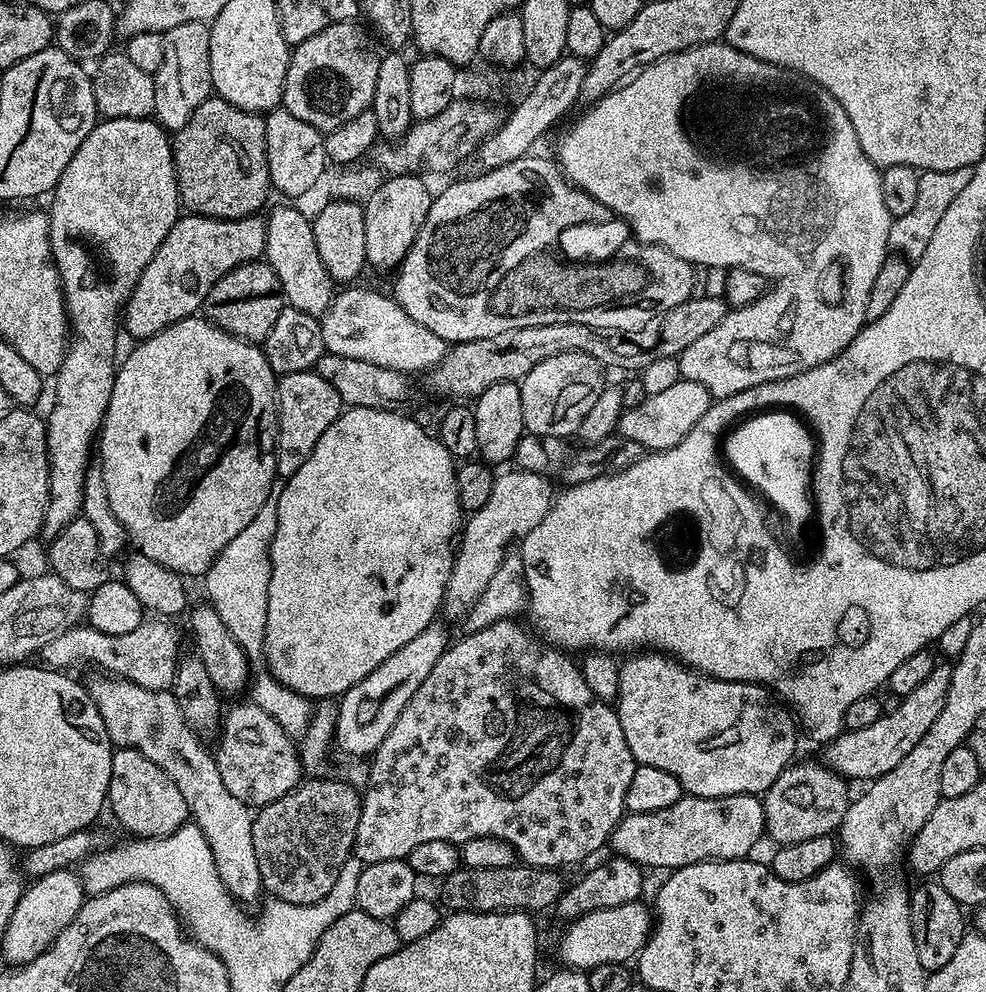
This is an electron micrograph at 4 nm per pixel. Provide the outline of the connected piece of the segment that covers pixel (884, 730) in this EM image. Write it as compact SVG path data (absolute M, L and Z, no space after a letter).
M937 663L930 678L926 678L926 682L922 682L922 686L916 687L909 696L903 697L897 711L880 716L874 726L866 726L853 732L845 730L823 745L823 763L852 782L871 782L894 770L894 766L898 766L898 762L902 762L902 758L906 758L906 754L910 754L910 750L914 750L914 746L922 742L922 734L926 734L926 730L934 726L938 714L942 714L942 706L946 706L946 694L950 690L951 677L952 664Z

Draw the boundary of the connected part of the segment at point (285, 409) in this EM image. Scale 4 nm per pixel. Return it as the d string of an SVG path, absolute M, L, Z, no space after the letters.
M314 370L299 372L298 374L286 374L279 377L276 386L276 475L280 478L293 476L310 458L314 446L318 446L318 438L334 426L345 405L342 398L338 398L338 390L326 382Z

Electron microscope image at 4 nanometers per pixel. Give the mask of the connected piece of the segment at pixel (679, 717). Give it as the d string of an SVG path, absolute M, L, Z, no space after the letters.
M644 650L639 654L629 655L625 660L628 661L620 664L618 696L614 701L614 707L622 722L622 734L626 738L626 746L630 746L630 754L634 754L637 764L658 766L658 770L666 770L666 774L674 774L674 778L678 778L678 782L684 787L687 795L714 798L715 796L737 796L738 794L747 796L763 794L776 781L778 774L782 774L785 768L793 763L795 756L792 755L796 752L796 728L798 732L797 721L783 703L768 704L767 696L770 696L770 692L764 685L747 684L737 680L719 680L713 676L705 676L703 672L681 664L675 656L667 655L659 650Z

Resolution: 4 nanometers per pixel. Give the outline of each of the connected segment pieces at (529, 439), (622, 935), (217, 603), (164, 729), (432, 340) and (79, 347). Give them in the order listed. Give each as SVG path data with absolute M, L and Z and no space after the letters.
M526 434L518 442L514 450L512 460L515 467L521 472L534 472L539 476L556 478L559 472L564 472L565 485L590 482L590 478L603 476L606 472L619 472L622 468L628 468L635 460L640 460L646 455L646 449L638 442L630 442L626 437L613 434L602 438L598 450L584 450L577 456L568 453L569 441L562 436L534 436Z
M635 900L606 910L594 910L571 921L560 936L560 964L573 970L587 970L606 962L628 964L643 948L652 933L653 913L644 902Z
M276 479L270 486L270 494L266 498L262 510L258 510L258 514L254 514L250 523L231 540L230 546L226 546L226 550L222 550L222 554L218 554L218 558L208 567L202 577L204 588L208 591L207 603L211 604L214 610L218 610L218 618L222 618L222 622L226 626L226 630L230 630L234 642L238 642L238 646L242 646L245 655L252 662L259 661L264 651L266 602L270 594L270 570L272 569L272 543L274 542L274 530L278 526L276 507L283 489L284 480Z
M107 674L97 677L93 684L87 685L87 689L98 706L98 714L102 714L102 722L106 722L113 745L116 748L138 750L150 758L154 766L163 770L174 786L178 786L178 790L182 790L191 823L196 824L202 834L206 834L210 854L214 854L218 878L222 878L228 893L241 905L255 905L261 899L262 885L258 874L258 858L254 858L253 809L238 802L238 798L226 790L222 774L218 774L215 755L209 749L208 752L204 749L200 741L203 739L193 732L182 710L178 710L178 702L172 691L150 690Z
M348 286L343 290L337 291L332 298L332 304L324 311L324 315L319 317L322 326L322 338L324 339L325 349L333 356L342 358L358 358L362 362L374 362L374 366L386 366L390 370L398 370L405 374L412 372L427 373L446 358L449 350L449 343L434 330L426 330L422 322L414 322L410 314L391 295L383 296L380 292L375 292L372 288L356 288L360 286Z
M114 118L113 120L101 119L86 134L82 146L74 150L74 158L70 158L66 170L62 170L62 178L58 178L55 188L50 193L52 208L47 209L48 229L50 230L50 242L52 243L52 262L56 266L56 272L60 275L60 286L64 290L64 306L68 309L68 322L70 325L70 339L68 342L68 353L64 356L62 366L56 371L54 383L56 383L56 401L52 404L48 416L46 412L46 423L48 425L48 465L50 466L50 498L46 506L46 518L42 529L45 537L57 536L72 520L81 515L84 506L84 479L90 467L90 461L94 456L94 445L98 440L101 424L104 423L104 415L110 402L110 390L114 390L114 378L118 367L118 355L116 356L116 328L118 332L118 321L122 316L122 309L128 303L128 297L136 288L138 278L142 270L154 258L158 246L170 234L174 222L182 215L180 203L180 187L176 181L176 167L172 157L172 142L169 133L161 128L155 119L149 118L139 120L138 118Z

